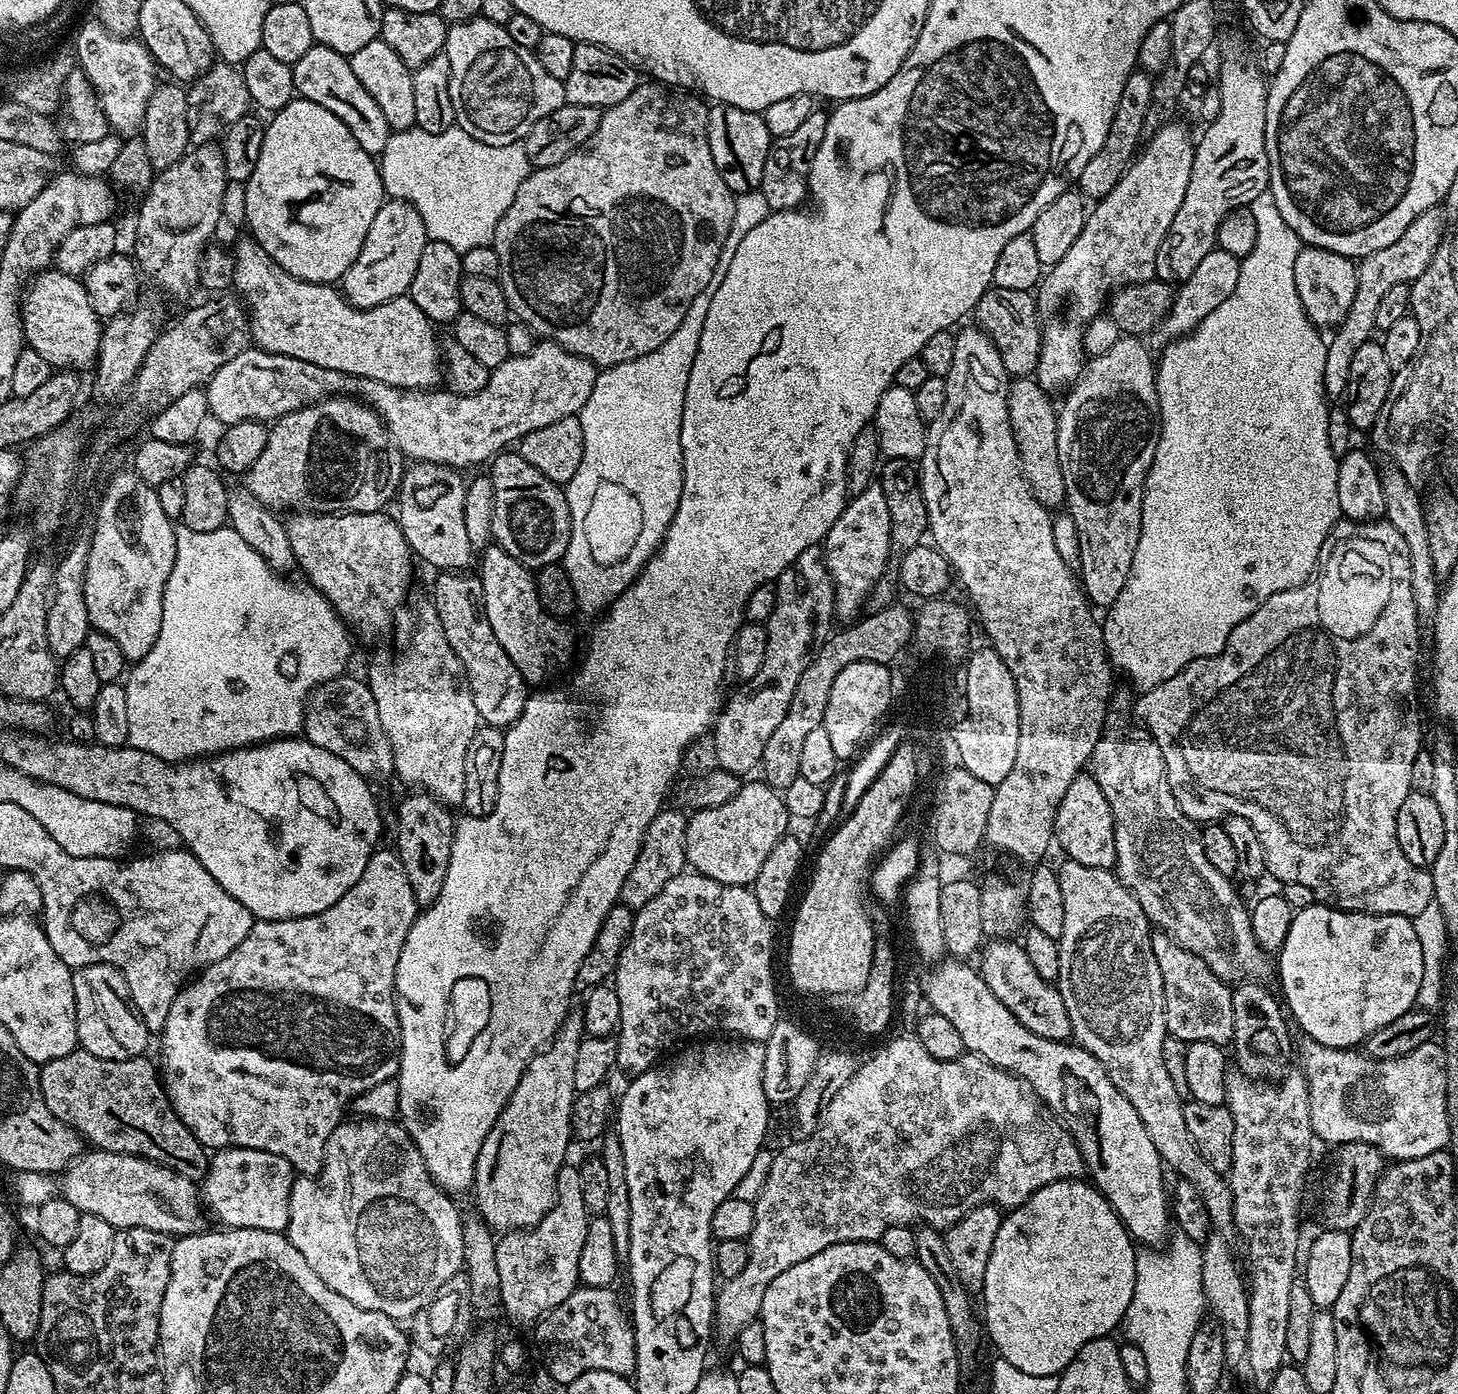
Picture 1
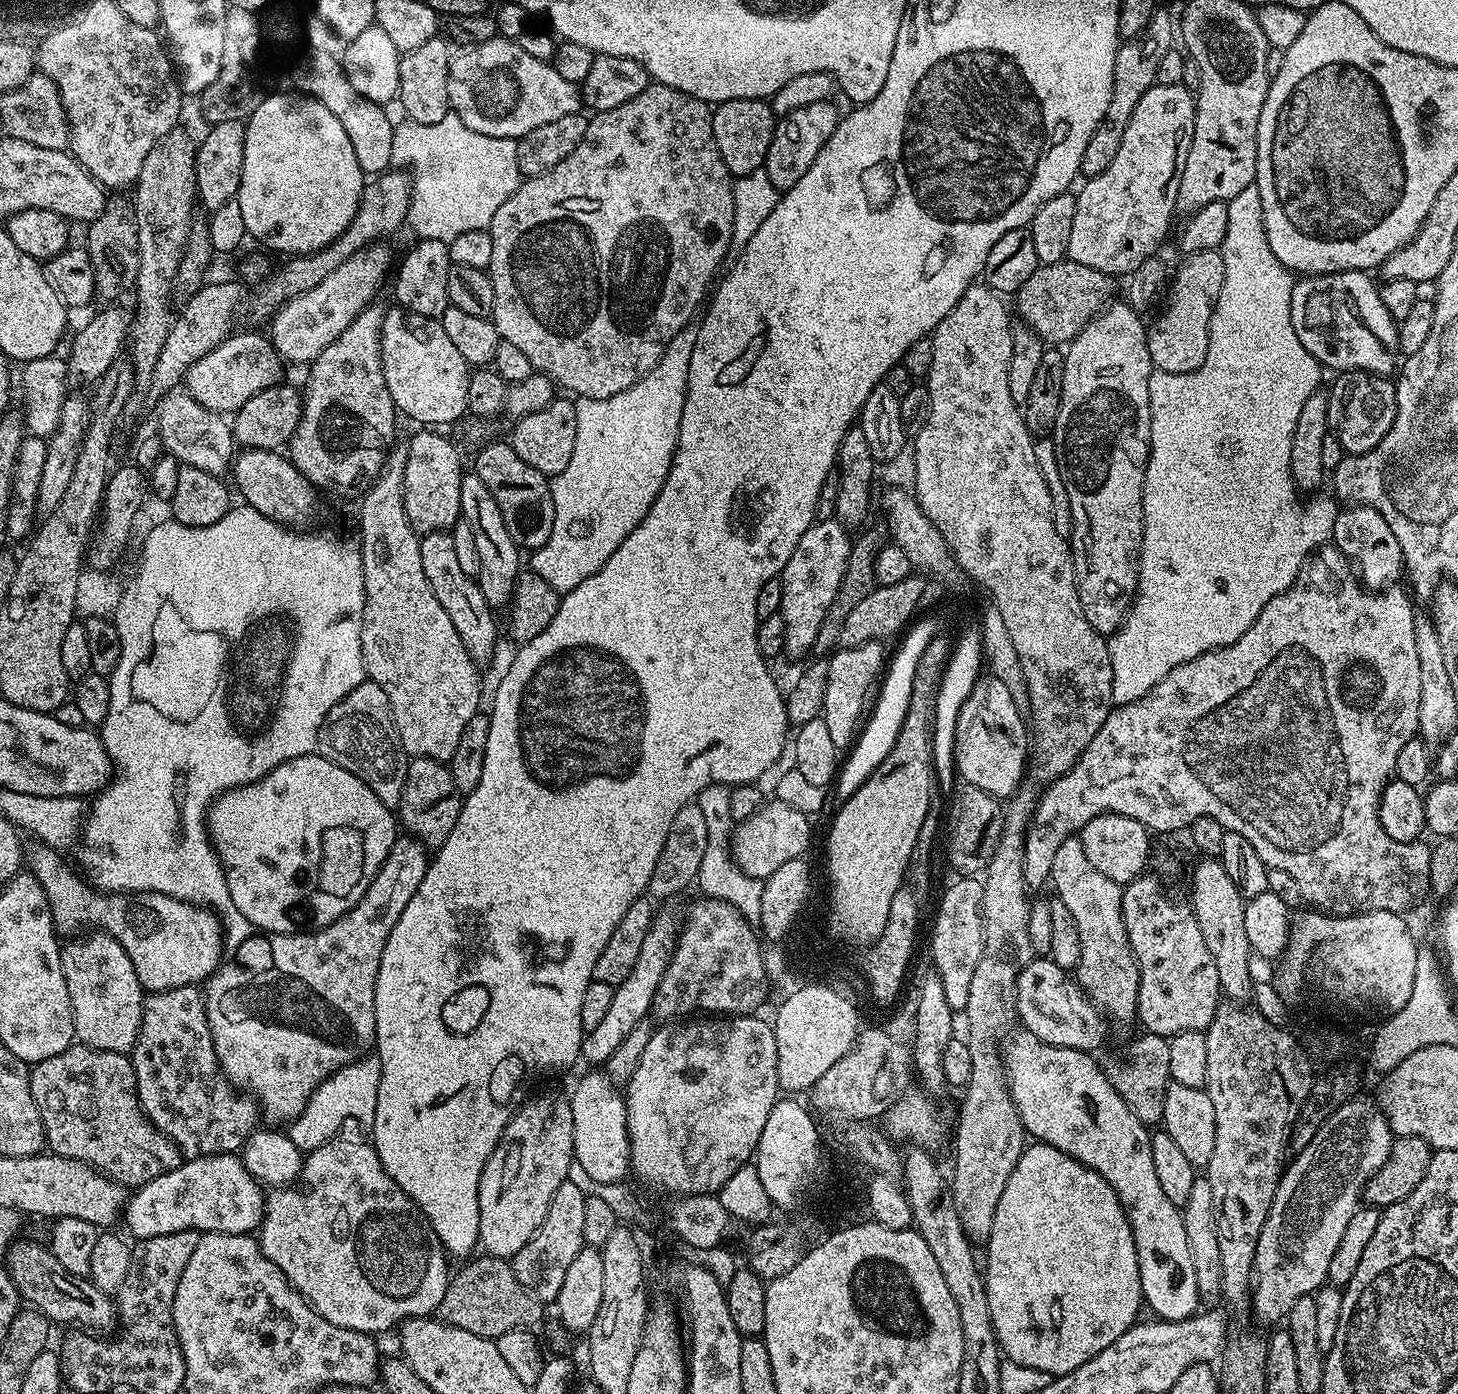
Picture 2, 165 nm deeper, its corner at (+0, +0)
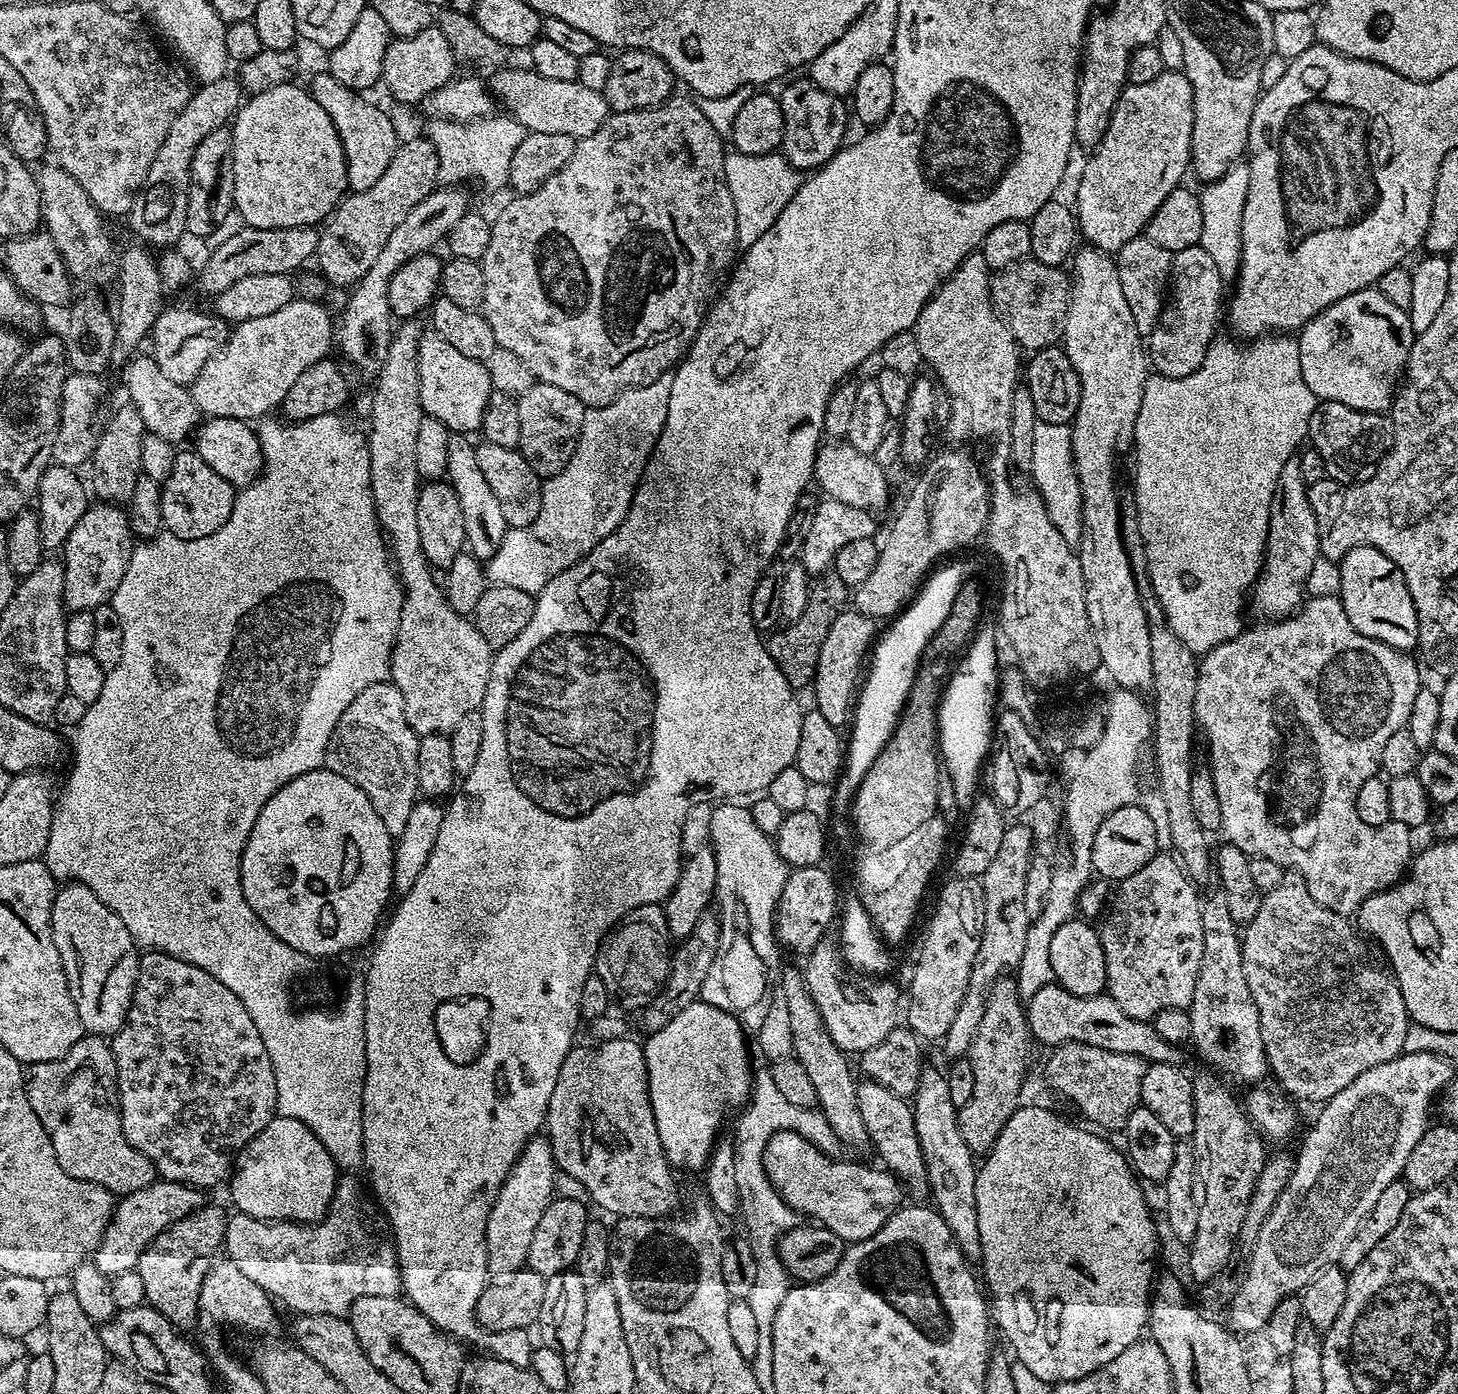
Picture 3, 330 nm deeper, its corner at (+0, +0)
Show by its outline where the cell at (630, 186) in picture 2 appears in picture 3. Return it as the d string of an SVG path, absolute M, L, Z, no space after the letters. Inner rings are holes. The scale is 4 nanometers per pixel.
M673 94L653 108L612 112L604 119L602 126L594 130L594 134L577 139L570 162L566 162L558 174L546 178L538 190L512 198L492 220L490 246L486 246L486 254L480 265L482 275L486 278L486 298L482 311L486 322L490 322L490 330L494 330L496 343L518 354L539 383L558 386L558 390L574 394L585 409L605 408L626 390L641 388L657 380L663 372L672 372L692 347L708 309L720 295L738 259L734 198L730 198L730 186L726 186L724 173L726 144L718 130L710 126L706 114L702 114L699 103L684 96Z

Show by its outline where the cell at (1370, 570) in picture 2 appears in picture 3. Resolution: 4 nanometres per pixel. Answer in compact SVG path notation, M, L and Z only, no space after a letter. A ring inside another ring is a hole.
M1366 546L1351 548L1338 561L1340 577L1339 597L1346 610L1346 618L1350 618L1350 626L1366 638L1374 638L1386 646L1407 653L1408 648L1416 648L1420 643L1422 625L1416 607L1412 601L1410 590L1406 586L1406 578L1402 570L1382 550Z

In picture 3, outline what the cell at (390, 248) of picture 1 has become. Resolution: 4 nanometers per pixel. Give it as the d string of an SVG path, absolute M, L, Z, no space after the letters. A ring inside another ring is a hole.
M299 298L274 314L235 325L231 331L190 385L194 402L205 417L233 416L256 422L275 413L272 411L283 405L298 374L310 370L314 362L325 359L334 348L333 313L323 304Z

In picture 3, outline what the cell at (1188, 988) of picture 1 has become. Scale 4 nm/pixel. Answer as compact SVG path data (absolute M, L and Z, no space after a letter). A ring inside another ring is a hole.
M1167 855L1152 856L1142 870L1115 885L1110 907L1103 917L1104 925L1098 928L1106 954L1107 995L1135 1020L1152 1022L1162 1010L1188 1009L1194 998L1194 982L1198 982L1198 966L1202 966L1202 896L1196 893L1197 885L1188 877L1179 859Z

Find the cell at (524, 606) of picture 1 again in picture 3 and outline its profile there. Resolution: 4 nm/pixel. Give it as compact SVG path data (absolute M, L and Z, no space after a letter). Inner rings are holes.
M453 434L450 438L450 447L446 457L446 482L458 494L458 502L462 509L462 519L466 525L466 538L464 543L467 551L471 552L477 560L487 562L498 550L502 538L507 534L509 526L502 509L498 506L498 498L490 491L490 485L478 466L476 444L467 435Z

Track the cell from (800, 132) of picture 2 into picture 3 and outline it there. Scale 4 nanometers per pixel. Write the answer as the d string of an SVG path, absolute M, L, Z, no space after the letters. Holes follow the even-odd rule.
M801 78L778 92L778 99L784 119L784 133L780 148L783 156L795 168L818 169L840 151L846 140L844 131L848 128L848 116L850 120L849 105L841 97L822 90L812 80Z

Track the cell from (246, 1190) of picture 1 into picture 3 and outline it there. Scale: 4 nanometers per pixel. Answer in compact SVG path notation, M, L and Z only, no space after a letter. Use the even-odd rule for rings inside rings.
M157 1179L156 1183L146 1186L142 1190L134 1190L128 1196L119 1197L118 1203L112 1209L112 1218L106 1226L104 1237L100 1240L94 1253L94 1262L98 1266L98 1270L111 1278L135 1268L137 1262L140 1261L140 1256L148 1249L148 1245L154 1242L154 1238L158 1238L158 1234L162 1234L162 1230L174 1226L174 1222L178 1222L204 1207L206 1203L204 1196L205 1193L201 1189L191 1188L189 1184Z

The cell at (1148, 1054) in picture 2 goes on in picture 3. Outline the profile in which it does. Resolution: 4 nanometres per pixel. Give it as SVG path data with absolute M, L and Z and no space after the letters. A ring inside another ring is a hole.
M1078 1042L1057 1044L1049 1052L1052 1053L1044 1064L1044 1076L1049 1086L1062 1099L1069 1100L1089 1120L1085 1120L1089 1125L1100 1130L1124 1129L1130 1114L1141 1107L1141 1082L1145 1077L1147 1061L1138 1055L1118 1054L1117 1051Z

